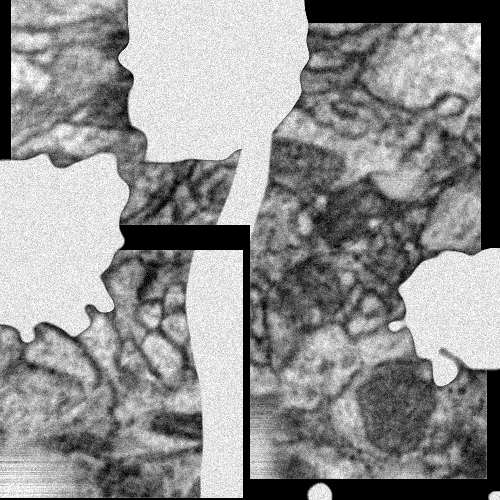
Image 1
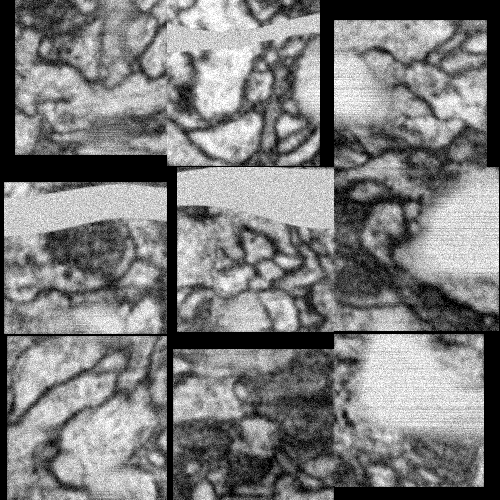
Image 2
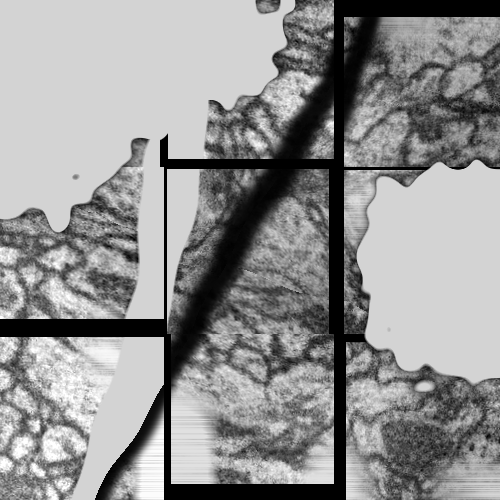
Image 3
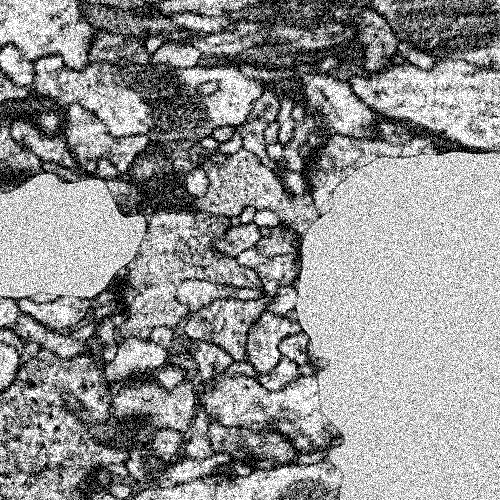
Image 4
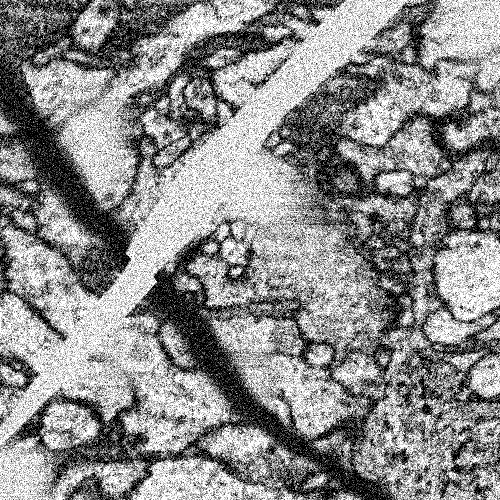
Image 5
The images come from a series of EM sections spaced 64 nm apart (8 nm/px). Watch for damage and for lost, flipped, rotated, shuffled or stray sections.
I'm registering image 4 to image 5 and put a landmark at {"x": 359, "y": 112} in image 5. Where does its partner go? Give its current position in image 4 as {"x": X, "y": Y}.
{"x": 134, "y": 103}

